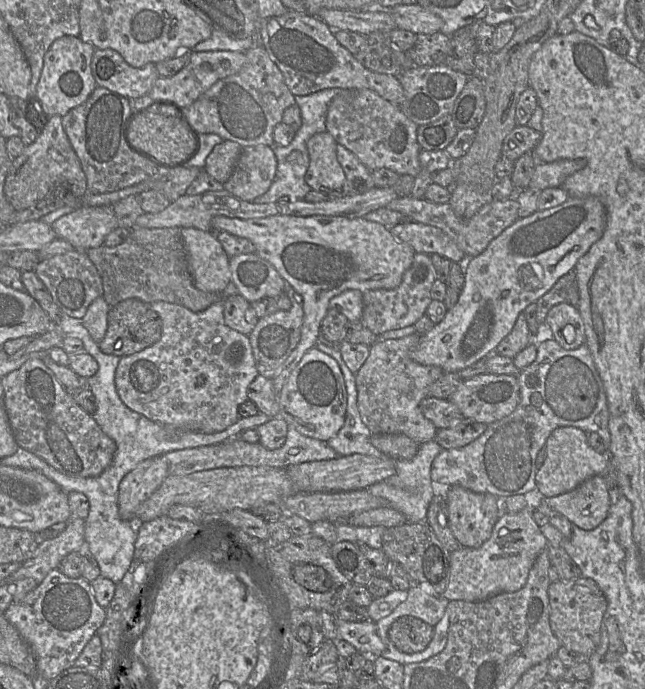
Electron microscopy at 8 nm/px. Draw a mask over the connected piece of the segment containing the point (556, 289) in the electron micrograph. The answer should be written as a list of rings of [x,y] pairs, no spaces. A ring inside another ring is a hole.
[[[575,269],[562,276],[553,288],[537,302],[537,322],[545,323],[550,309],[561,303],[568,303],[578,308],[580,301],[579,286]]]

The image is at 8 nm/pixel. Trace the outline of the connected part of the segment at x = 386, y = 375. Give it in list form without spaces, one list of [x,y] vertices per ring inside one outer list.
[[[415,333],[400,339],[378,339],[370,346],[368,358],[355,375],[358,410],[372,434],[404,434],[418,444],[435,439],[438,429],[425,418],[420,403],[429,396],[431,385],[444,371],[437,366],[421,365],[411,358],[420,337]]]

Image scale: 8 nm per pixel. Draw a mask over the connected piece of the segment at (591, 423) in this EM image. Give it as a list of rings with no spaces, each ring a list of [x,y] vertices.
[[[554,339],[536,345],[536,359],[517,375],[520,402],[516,409],[507,417],[489,424],[485,432],[470,444],[462,448],[442,449],[434,459],[431,479],[438,493],[458,485],[499,499],[534,494],[537,455],[549,435],[559,427],[596,432],[608,451],[611,436],[607,398],[587,344],[574,350],[564,349]]]

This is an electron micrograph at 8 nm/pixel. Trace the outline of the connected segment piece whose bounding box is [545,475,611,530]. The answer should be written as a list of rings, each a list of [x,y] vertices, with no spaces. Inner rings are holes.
[[[601,475],[585,480],[569,492],[545,500],[572,525],[583,530],[593,530],[602,523],[611,505],[607,483]]]

